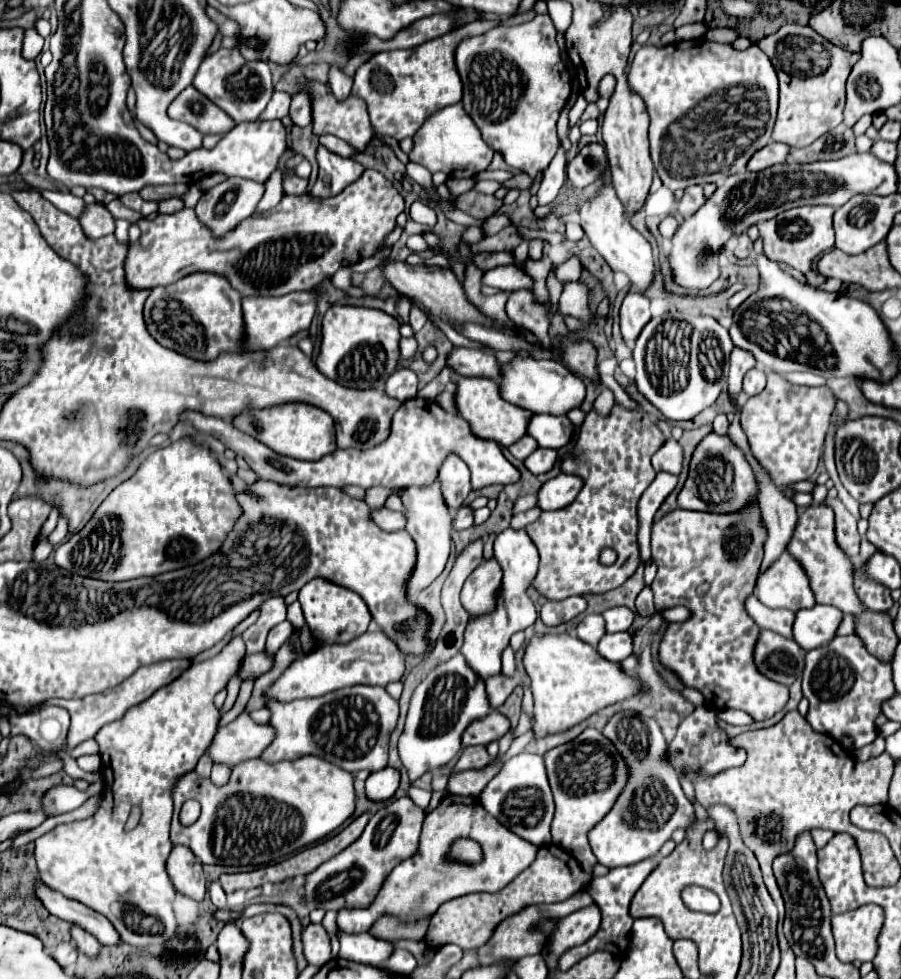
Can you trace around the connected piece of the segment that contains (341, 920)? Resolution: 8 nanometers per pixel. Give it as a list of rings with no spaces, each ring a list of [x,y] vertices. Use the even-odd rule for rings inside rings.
[[[449,794],[433,812],[427,814],[417,854],[393,868],[383,888],[379,890],[377,898],[367,910],[339,912],[337,916],[339,930],[345,934],[361,934],[367,932],[381,914],[395,914],[401,916],[403,920],[415,920],[435,914],[435,910],[451,898],[471,892],[497,892],[537,858],[537,850],[539,850],[537,846],[515,836],[505,826],[501,826],[489,812],[485,812],[479,798]],[[465,836],[477,840],[483,848],[483,862],[479,862],[477,866],[461,866],[445,858],[449,844],[455,838]]]

